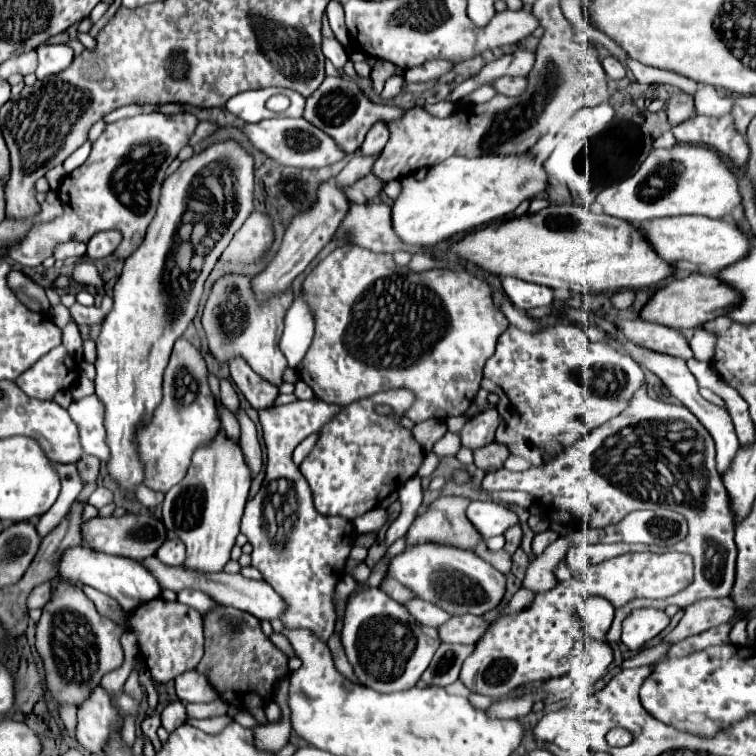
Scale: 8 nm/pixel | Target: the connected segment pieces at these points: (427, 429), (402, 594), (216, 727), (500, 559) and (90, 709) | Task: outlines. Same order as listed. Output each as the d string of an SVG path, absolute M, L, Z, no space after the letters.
M430 419L430 421L422 421L422 423L416 423L412 429L410 429L414 441L424 447L424 451L430 451L432 445L446 433L446 423L440 421L440 419Z
M386 573L386 577L382 579L380 589L382 589L386 595L390 595L394 601L398 601L398 603L406 603L406 601L410 601L410 599L416 599L414 591L410 591L408 587L402 587L402 585L400 585L398 581L394 581L388 573Z
M222 715L222 717L212 717L212 719L192 719L192 717L188 717L186 723L198 727L198 729L204 731L204 733L214 735L214 733L220 733L222 727L226 727L228 719L226 719L226 715Z
M480 543L480 547L478 549L474 549L478 555L482 555L490 565L494 565L500 573L510 573L512 571L512 555L510 553L506 553L504 549L502 551L488 551L488 547L484 545L484 543Z
M96 685L78 707L76 741L90 753L100 753L116 719L118 713L110 705L110 695L102 685Z

